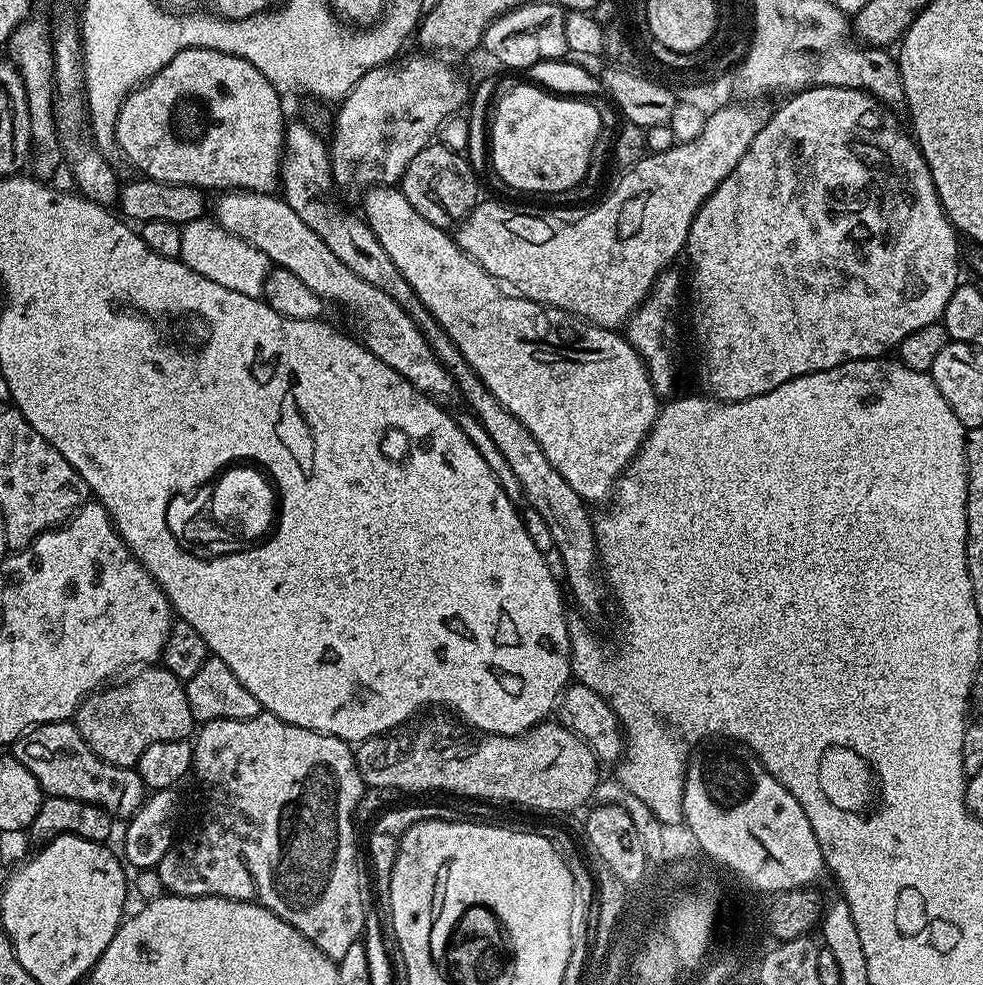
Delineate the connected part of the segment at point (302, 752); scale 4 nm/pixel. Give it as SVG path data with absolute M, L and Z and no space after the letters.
M261 711L259 716L245 720L210 720L201 728L204 729L195 733L192 745L192 772L200 779L200 788L204 791L204 821L201 822L200 828L194 829L189 836L181 835L156 865L155 869L162 878L165 893L174 896L221 896L231 900L258 902L266 910L278 914L278 918L290 922L290 926L294 926L294 930L314 942L314 946L318 946L322 954L339 962L348 947L354 946L354 942L361 939L366 915L364 892L360 889L360 864L356 861L358 828L354 823L355 810L363 797L366 785L360 776L360 767L356 765L353 745L342 738L282 722L282 718L265 711Z

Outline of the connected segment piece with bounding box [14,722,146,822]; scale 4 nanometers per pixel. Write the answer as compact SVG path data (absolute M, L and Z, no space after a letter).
M75 723L38 724L35 728L29 728L16 740L14 755L22 766L26 766L26 770L30 770L30 774L34 774L40 789L48 796L90 802L121 822L131 820L144 804L146 789L135 767L114 766L98 758L82 734L78 734Z

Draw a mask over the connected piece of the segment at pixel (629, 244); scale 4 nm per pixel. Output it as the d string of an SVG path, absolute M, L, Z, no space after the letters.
M760 102L736 103L740 104L728 104L725 108L718 109L717 112L709 111L702 126L702 134L698 134L696 140L677 142L670 150L653 152L644 156L636 164L631 165L625 171L628 173L617 182L616 189L597 208L589 207L587 209L589 212L585 216L580 216L577 220L572 220L567 224L566 221L559 220L556 216L535 216L532 212L523 212L520 208L511 208L508 204L499 204L496 200L487 200L487 198L484 198L477 203L471 214L459 221L458 227L454 232L454 239L457 246L464 252L467 252L468 255L473 256L478 262L478 266L482 266L482 270L489 272L496 281L503 282L509 289L515 290L519 295L526 297L526 299L534 300L536 303L550 308L559 308L565 313L571 314L573 317L579 318L587 323L597 324L599 328L619 329L627 321L628 317L643 304L648 293L652 291L652 287L656 285L656 279L659 278L661 272L665 271L671 265L668 263L679 252L681 255L685 251L688 243L688 235L690 234L690 226L694 222L694 214L698 214L698 210L706 202L706 198L710 198L710 194L714 194L714 190L727 178L730 170L734 170L734 166L738 166L742 154L746 154L746 150L750 150L750 142L754 142L758 130L762 130L762 126L768 121L770 115L769 109L764 109L760 105Z

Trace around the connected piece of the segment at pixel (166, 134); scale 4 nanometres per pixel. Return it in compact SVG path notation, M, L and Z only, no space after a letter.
M187 48L182 50L169 64L140 87L136 88L126 98L122 110L116 119L116 147L124 156L137 168L137 173L143 174L149 180L161 180L167 184L185 184L195 188L211 190L243 190L246 192L272 192L277 187L280 179L280 161L284 150L284 108L280 105L281 93L276 91L276 87L246 62L237 56L222 54L218 50L206 50L205 48Z

